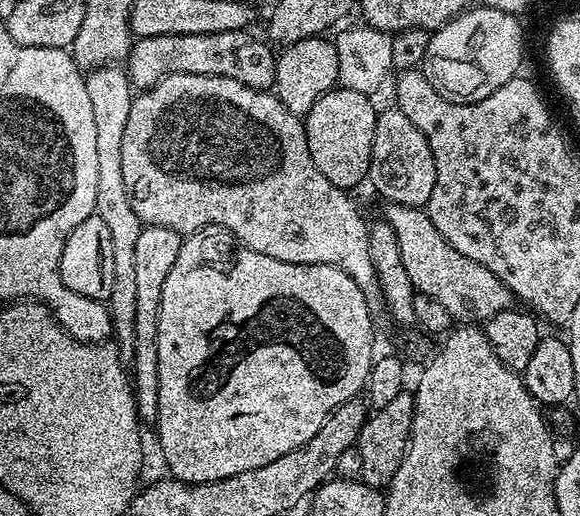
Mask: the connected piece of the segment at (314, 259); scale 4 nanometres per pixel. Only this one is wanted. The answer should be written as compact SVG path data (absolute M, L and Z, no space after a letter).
M166 75L153 87L142 90L134 98L131 113L127 116L127 127L123 129L123 185L127 185L131 209L135 209L135 217L139 217L142 224L175 229L183 237L209 228L224 229L237 242L267 257L275 257L275 261L338 267L347 273L347 277L351 277L351 281L355 281L355 285L359 285L370 311L377 313L382 310L379 277L371 261L367 219L361 216L360 209L345 196L348 194L342 188L331 185L331 181L327 181L327 177L315 169L315 161L311 161L311 149L307 149L307 133L302 116L292 115L277 100L276 94L268 90L260 91L222 75Z

